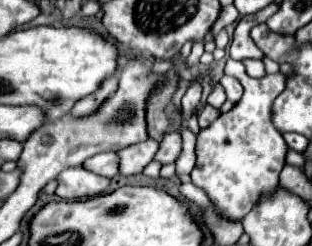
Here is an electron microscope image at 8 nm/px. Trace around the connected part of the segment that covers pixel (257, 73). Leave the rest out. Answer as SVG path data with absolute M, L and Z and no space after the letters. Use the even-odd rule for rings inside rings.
M244 59L242 61L246 65L246 73L250 77L262 77L266 71L264 71L264 63L258 61L258 59Z

